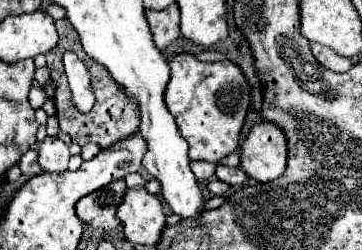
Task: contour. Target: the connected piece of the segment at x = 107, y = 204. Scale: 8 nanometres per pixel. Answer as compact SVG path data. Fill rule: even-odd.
M117 180L117 182L111 182L109 186L101 188L101 190L95 190L93 194L89 196L83 196L77 204L75 204L75 212L77 216L93 226L93 228L99 228L99 230L113 230L117 228L121 222L119 218L115 216L115 210L125 194L125 182L123 180Z

